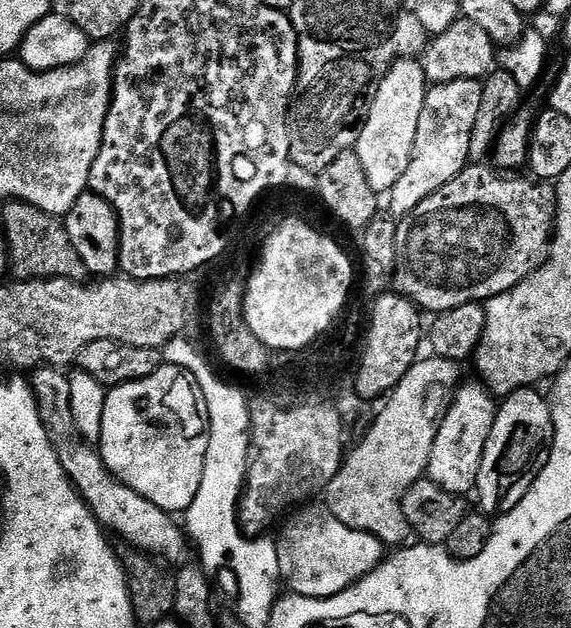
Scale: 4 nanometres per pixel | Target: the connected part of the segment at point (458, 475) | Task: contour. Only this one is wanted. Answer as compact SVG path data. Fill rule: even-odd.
M465 382L458 386L454 401L441 422L435 445L431 449L428 478L453 495L464 496L465 491L472 492L476 488L485 446L497 420L498 400L486 384L485 387L481 383Z

